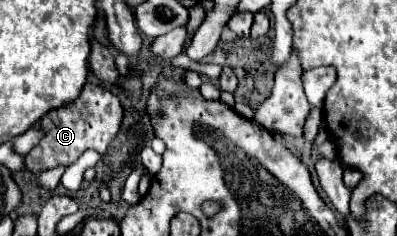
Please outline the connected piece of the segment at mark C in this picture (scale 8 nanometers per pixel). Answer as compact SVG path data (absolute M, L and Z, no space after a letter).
M86 83L82 89L80 99L50 111L38 121L38 129L42 129L44 137L42 141L24 157L24 171L40 173L46 169L54 169L58 165L72 165L86 149L96 149L98 153L106 153L110 141L118 135L122 125L124 109L120 105L120 99L112 95L108 89L96 83Z

